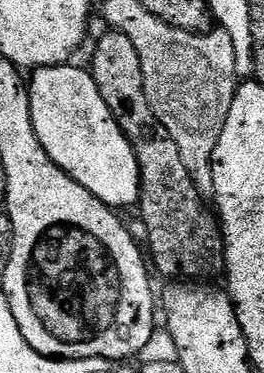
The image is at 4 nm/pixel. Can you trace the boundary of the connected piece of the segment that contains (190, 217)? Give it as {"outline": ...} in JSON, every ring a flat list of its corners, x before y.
{"outline":[[111,30,106,33,95,46,89,73,101,92,101,100,105,100,109,112,113,112,137,156,141,187,137,210,143,213,143,226,151,245,150,261,167,280,215,280,211,278,218,274,220,277,227,265,223,227,208,199,193,184,193,176,189,176,189,168,185,168,181,152,177,152,177,144,173,144,173,136,169,136,161,120,153,116,153,108,149,108,137,48,133,48,129,36,121,32]]}

